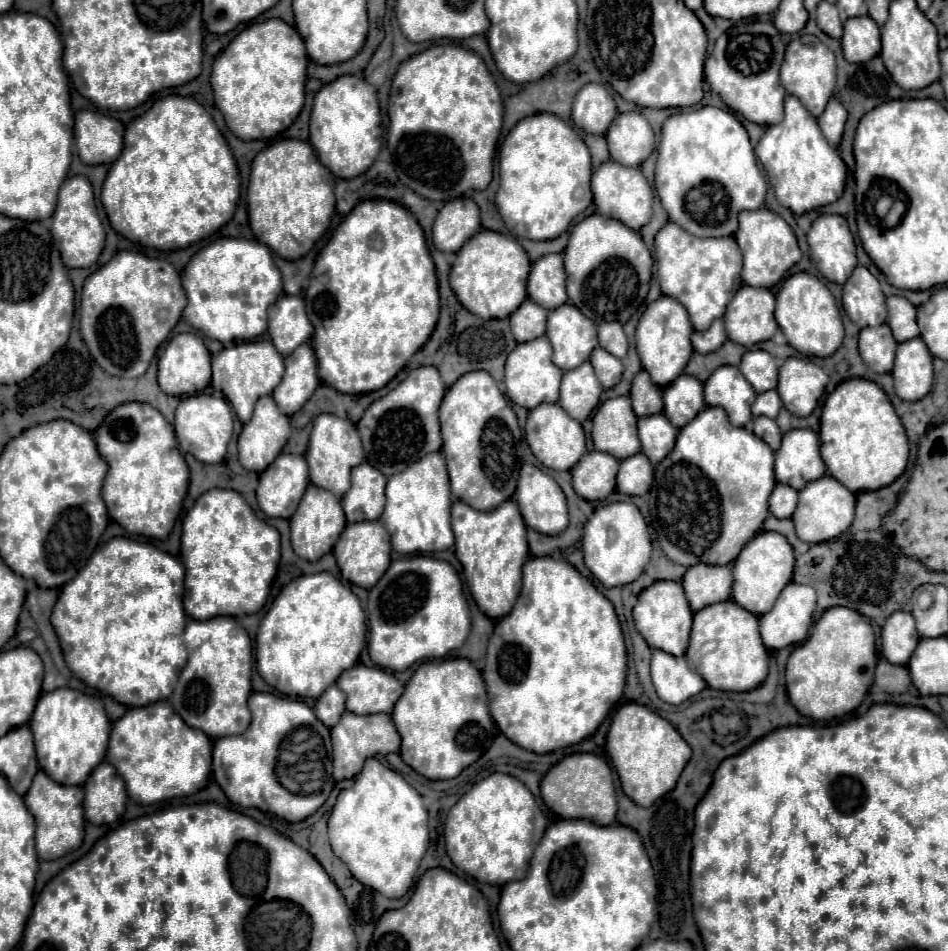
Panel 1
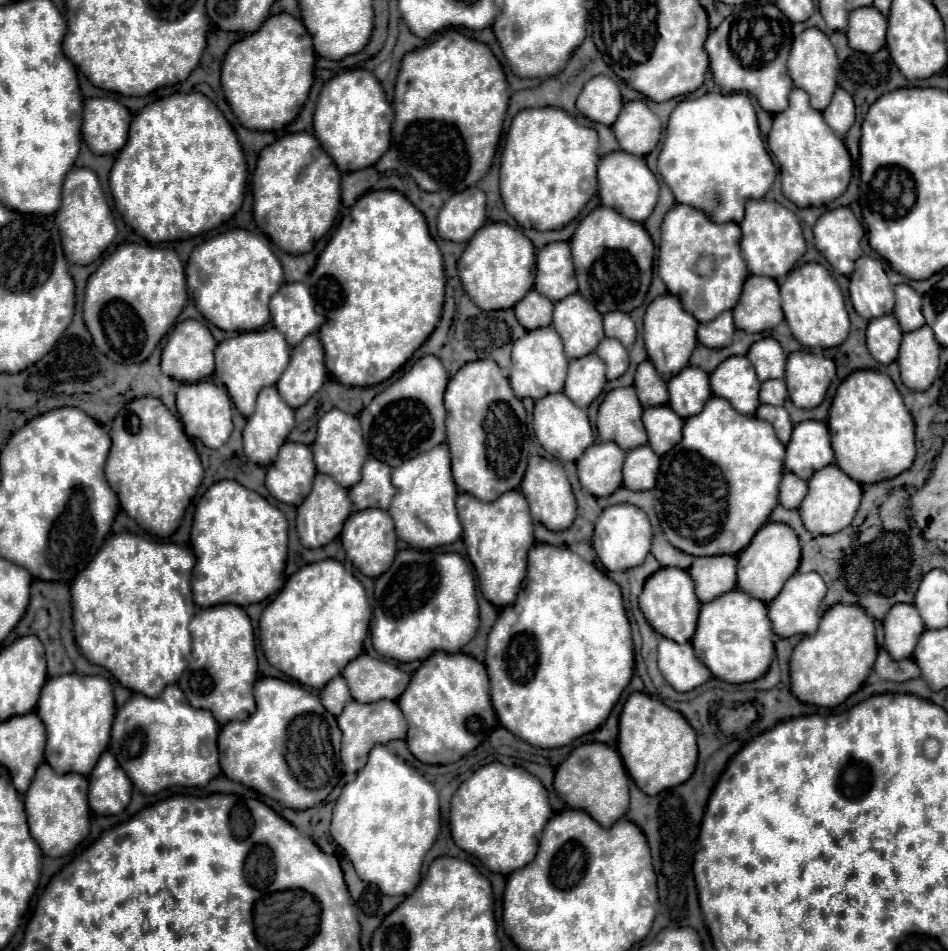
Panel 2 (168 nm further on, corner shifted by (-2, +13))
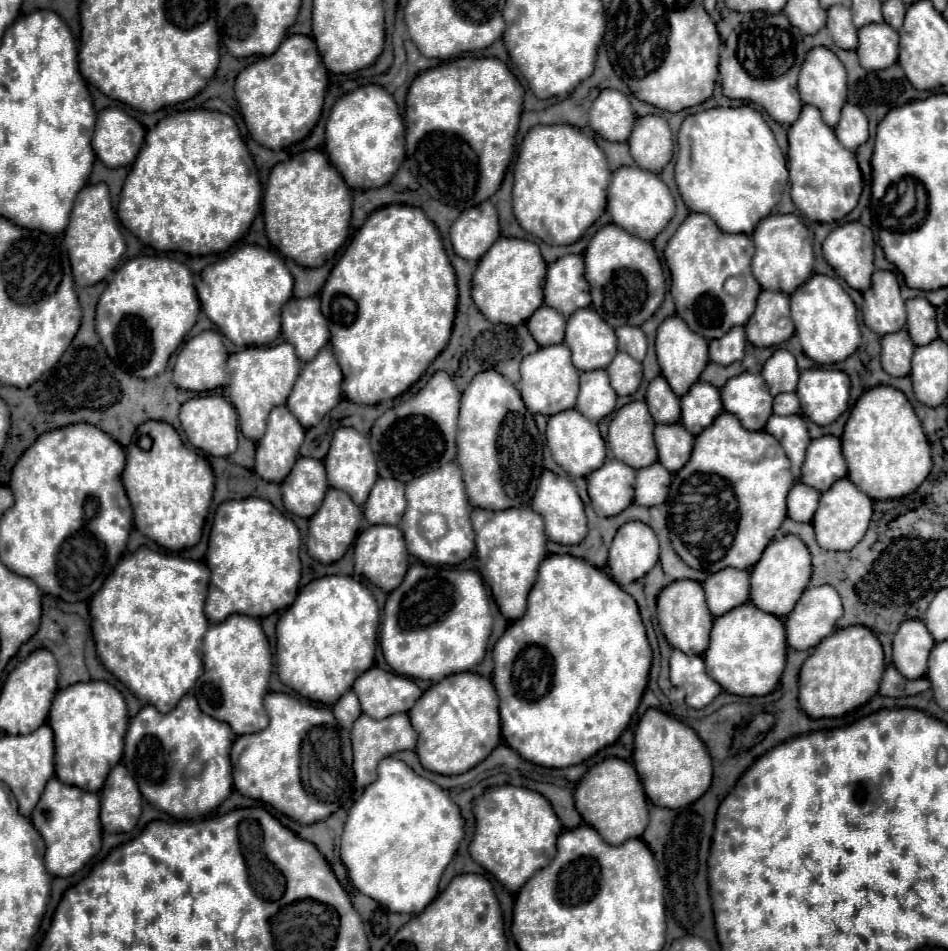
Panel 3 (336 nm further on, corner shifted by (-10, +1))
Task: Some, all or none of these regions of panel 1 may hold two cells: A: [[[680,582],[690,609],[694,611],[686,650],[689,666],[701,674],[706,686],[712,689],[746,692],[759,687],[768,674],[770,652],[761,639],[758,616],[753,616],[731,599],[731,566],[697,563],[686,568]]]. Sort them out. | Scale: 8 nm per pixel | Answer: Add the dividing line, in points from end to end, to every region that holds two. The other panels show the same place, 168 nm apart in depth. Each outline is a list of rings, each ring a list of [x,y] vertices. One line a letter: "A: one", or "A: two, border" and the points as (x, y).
A: two, border (730, 599), (708, 604), (694, 612)

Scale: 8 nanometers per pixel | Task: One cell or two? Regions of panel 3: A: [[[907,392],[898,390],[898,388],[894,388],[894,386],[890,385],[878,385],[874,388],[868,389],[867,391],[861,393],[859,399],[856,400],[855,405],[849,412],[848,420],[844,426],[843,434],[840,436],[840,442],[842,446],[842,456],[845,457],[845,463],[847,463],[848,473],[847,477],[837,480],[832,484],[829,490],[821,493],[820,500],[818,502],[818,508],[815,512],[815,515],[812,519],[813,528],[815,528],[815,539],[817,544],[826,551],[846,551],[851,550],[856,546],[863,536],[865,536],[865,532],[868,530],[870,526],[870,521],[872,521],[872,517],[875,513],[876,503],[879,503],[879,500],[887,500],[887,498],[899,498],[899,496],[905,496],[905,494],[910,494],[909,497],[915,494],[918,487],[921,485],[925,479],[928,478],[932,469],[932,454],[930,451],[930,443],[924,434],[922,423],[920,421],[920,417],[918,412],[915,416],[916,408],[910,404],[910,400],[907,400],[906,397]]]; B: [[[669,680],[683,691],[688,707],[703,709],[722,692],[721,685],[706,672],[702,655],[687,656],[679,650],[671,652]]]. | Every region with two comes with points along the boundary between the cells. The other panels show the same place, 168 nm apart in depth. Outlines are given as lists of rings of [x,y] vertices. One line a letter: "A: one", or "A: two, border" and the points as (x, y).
A: two, border (848, 477), (852, 483), (875, 503)
B: one

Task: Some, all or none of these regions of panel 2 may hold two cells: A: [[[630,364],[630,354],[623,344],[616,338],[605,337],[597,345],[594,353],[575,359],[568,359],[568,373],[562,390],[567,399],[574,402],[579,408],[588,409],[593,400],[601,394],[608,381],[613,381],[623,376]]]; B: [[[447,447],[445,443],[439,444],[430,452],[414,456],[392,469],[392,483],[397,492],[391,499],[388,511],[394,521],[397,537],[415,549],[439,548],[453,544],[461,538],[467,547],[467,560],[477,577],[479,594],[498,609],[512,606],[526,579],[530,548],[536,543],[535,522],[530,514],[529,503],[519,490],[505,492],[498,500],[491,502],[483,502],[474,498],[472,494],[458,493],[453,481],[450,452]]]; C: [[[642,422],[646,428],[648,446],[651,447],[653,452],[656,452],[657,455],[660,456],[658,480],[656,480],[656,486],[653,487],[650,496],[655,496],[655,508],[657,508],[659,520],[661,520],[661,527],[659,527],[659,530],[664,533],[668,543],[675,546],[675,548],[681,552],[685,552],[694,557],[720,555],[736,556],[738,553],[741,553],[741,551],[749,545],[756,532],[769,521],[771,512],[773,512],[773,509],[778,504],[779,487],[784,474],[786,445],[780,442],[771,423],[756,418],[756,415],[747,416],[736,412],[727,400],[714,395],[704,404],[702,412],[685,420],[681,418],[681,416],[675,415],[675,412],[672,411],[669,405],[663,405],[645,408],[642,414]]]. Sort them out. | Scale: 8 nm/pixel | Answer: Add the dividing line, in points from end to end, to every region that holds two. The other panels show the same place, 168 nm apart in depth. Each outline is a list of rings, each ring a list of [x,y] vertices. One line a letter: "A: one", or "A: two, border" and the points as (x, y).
A: two, border (594, 352), (604, 363), (605, 377), (608, 380)
B: two, border (458, 493), (455, 499), (455, 507), (458, 520), (462, 526), (461, 537)
C: two, border (685, 420), (681, 429), (681, 438), (660, 457)

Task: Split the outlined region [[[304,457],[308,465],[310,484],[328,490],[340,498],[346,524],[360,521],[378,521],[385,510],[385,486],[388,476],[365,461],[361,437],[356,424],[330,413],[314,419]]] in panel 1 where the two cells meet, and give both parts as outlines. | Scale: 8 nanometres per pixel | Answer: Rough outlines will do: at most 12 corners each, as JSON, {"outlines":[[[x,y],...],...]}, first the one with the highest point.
{"outlines":[[[318,415],[304,453],[310,484],[342,498],[366,458],[357,426]],[[367,461],[340,498],[346,524],[378,521],[388,476]]]}

